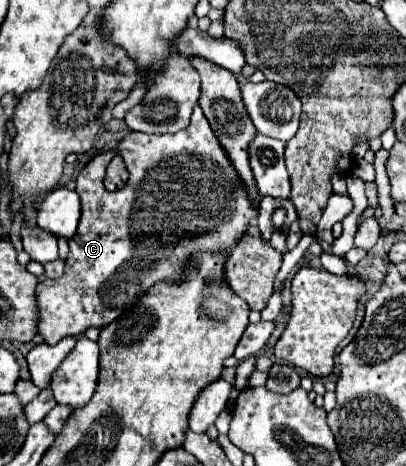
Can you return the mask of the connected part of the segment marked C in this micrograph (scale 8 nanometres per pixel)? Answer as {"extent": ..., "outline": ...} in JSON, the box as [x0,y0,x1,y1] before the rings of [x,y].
{"extent":[35,105,255,345],"outline":[[[197,105],[187,129],[167,135],[149,135],[129,131],[123,145],[123,161],[129,171],[129,181],[123,189],[109,193],[103,187],[103,177],[115,151],[95,155],[77,177],[77,193],[81,197],[81,219],[73,239],[69,239],[69,255],[65,259],[65,273],[59,279],[45,279],[35,289],[39,307],[37,333],[47,345],[59,343],[63,337],[83,335],[89,327],[105,327],[127,309],[157,281],[179,281],[187,273],[187,265],[197,251],[231,251],[243,237],[255,209],[247,199],[245,187],[235,169],[227,161],[223,147],[211,131],[201,107]]]}

